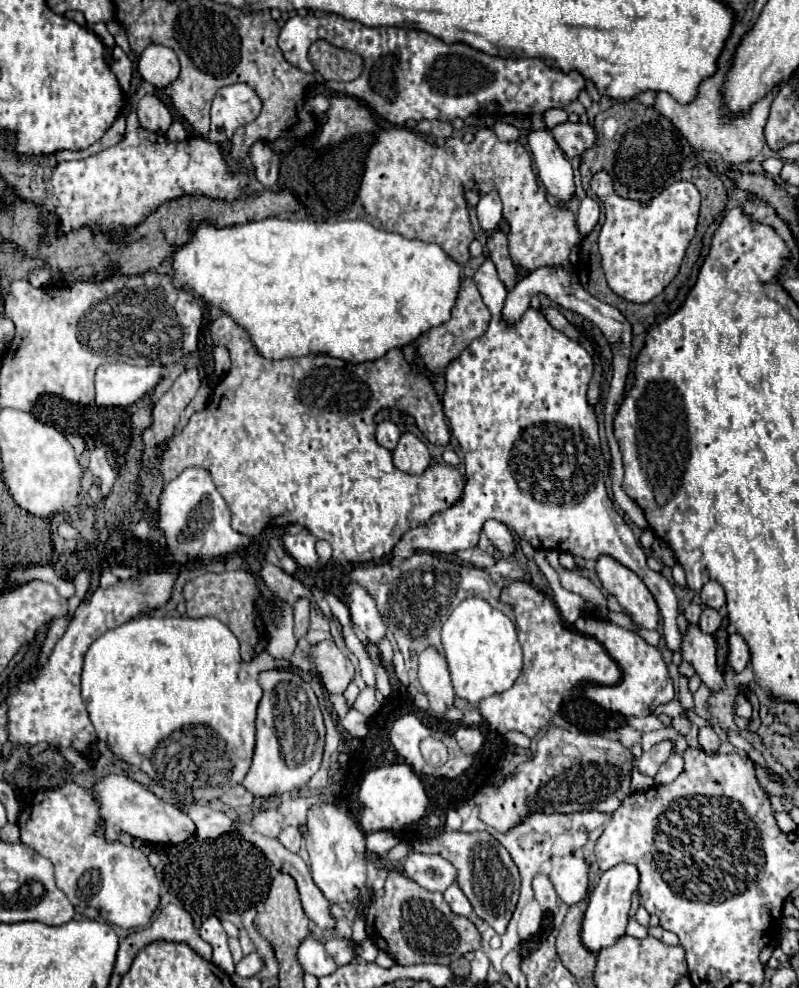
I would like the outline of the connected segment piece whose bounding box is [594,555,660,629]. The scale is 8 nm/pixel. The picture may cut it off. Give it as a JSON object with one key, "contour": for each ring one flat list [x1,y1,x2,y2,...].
{"contour":[[600,555,596,559,594,569,600,585,618,599,620,607,626,609,632,621,646,629,656,629,660,621,656,601,652,599,652,593,634,571,630,571,610,555]]}

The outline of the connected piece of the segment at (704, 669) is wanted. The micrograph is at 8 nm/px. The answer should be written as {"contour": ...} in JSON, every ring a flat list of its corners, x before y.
{"contour":[[688,625,686,629,682,659,692,663,696,675,706,687,722,689,722,673,716,667,716,641,712,635,702,633,698,625]]}

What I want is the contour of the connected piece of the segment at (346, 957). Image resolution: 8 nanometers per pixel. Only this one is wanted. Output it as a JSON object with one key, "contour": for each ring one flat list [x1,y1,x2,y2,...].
{"contour":[[334,937,334,939,330,939,330,941,324,943,324,949,326,949,326,953,328,953,338,965,346,965,346,963,350,963,350,961,354,959,354,955,352,955,354,943,352,943,352,941]]}

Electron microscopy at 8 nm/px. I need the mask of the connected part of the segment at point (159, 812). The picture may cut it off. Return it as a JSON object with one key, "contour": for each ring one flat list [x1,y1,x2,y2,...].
{"contour":[[108,775,94,787,100,801,100,815,104,819,106,839,118,839,120,831,148,843,182,843,196,833,194,821,180,811,180,807,158,799,152,791,124,775]]}

